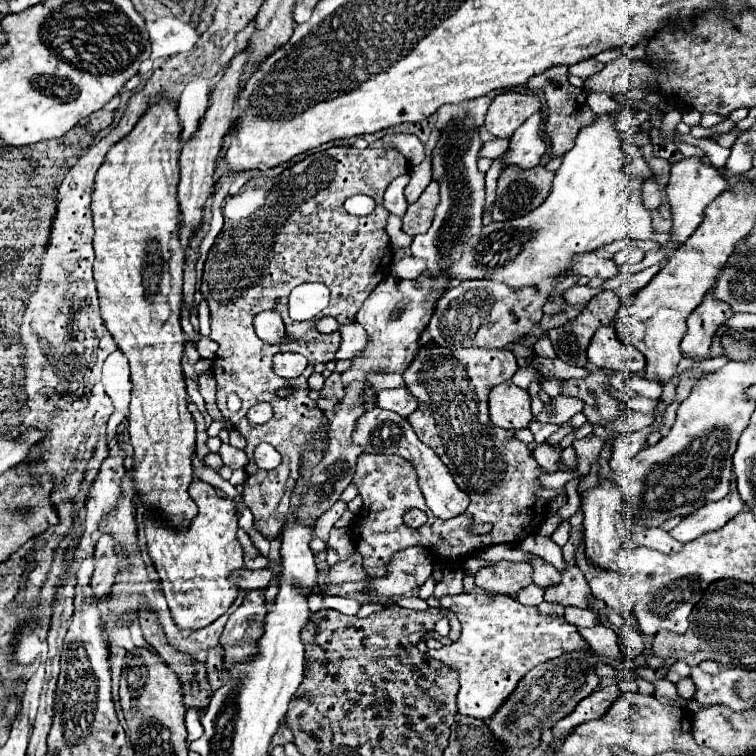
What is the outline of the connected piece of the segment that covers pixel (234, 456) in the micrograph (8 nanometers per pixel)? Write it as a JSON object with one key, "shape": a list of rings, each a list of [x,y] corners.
{"shape":[[[223,444],[221,450],[219,450],[223,462],[231,468],[231,470],[237,470],[237,468],[245,468],[247,466],[247,456],[243,450],[237,450],[233,448],[231,444]]]}

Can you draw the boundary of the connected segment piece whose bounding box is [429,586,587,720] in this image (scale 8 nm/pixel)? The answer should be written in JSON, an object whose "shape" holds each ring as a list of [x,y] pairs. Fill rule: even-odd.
{"shape":[[[477,586],[471,592],[455,596],[441,596],[439,604],[457,614],[463,630],[457,642],[429,650],[429,656],[451,666],[459,672],[459,714],[487,720],[497,706],[515,690],[519,678],[523,678],[533,666],[557,658],[569,650],[585,650],[587,642],[577,634],[577,628],[565,622],[563,616],[541,614],[537,606],[519,604],[511,596],[487,594]]]}

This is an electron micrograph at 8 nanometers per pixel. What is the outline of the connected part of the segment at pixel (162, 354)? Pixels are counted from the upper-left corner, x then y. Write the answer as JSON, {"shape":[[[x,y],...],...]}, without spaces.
{"shape":[[[161,94],[149,110],[137,120],[133,130],[121,138],[105,156],[97,176],[91,200],[93,224],[95,224],[95,262],[93,274],[97,282],[101,318],[117,342],[119,350],[129,358],[131,364],[131,414],[127,420],[127,430],[135,450],[133,466],[133,486],[137,490],[139,502],[145,508],[157,508],[163,518],[167,518],[177,528],[187,528],[191,518],[197,514],[195,500],[189,496],[187,488],[193,480],[191,456],[195,452],[195,420],[187,410],[185,376],[181,368],[183,346],[187,342],[179,316],[181,316],[181,284],[183,284],[183,264],[185,252],[177,238],[177,182],[179,166],[177,158],[183,148],[181,124],[177,114],[177,104]]]}

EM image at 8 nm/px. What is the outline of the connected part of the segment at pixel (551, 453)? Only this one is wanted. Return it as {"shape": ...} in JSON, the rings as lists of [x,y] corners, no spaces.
{"shape":[[[541,444],[533,450],[533,456],[537,460],[537,464],[545,470],[545,472],[555,472],[559,468],[559,458],[561,458],[561,446],[549,446],[549,444]]]}

